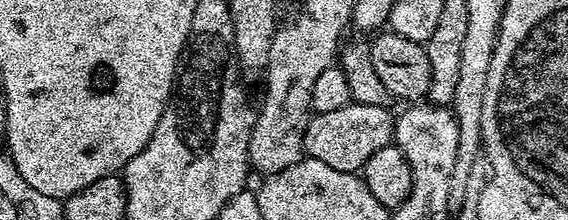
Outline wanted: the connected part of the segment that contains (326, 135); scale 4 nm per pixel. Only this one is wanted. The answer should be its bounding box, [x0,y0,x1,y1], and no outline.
[302,102,396,173]

